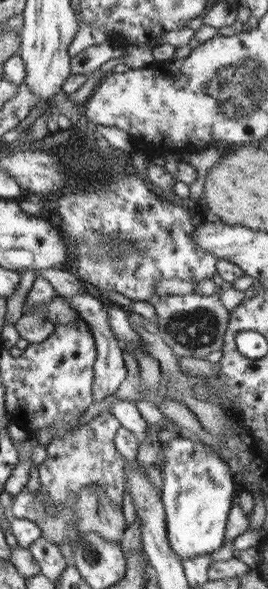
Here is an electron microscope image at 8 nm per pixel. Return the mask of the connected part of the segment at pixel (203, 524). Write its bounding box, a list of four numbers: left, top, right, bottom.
[159,434,237,559]

